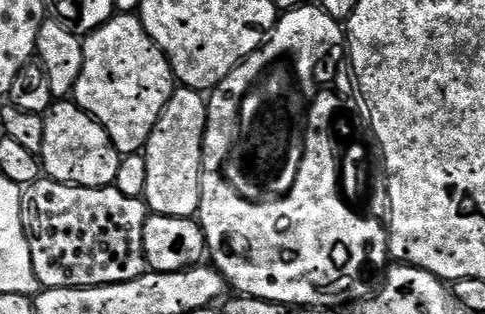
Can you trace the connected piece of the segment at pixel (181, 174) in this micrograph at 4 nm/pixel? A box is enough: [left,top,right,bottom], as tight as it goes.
[143,86,208,219]

